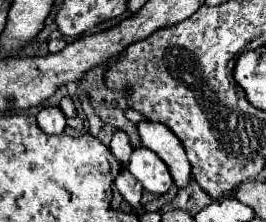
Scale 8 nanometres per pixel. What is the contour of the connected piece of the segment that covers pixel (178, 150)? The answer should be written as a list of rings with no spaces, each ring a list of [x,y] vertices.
[[[143,121],[137,125],[141,141],[147,149],[155,151],[169,167],[171,173],[177,173],[175,185],[179,189],[185,189],[191,181],[191,165],[185,155],[183,145],[173,137],[173,131],[165,129],[165,125],[157,125],[151,121]]]

